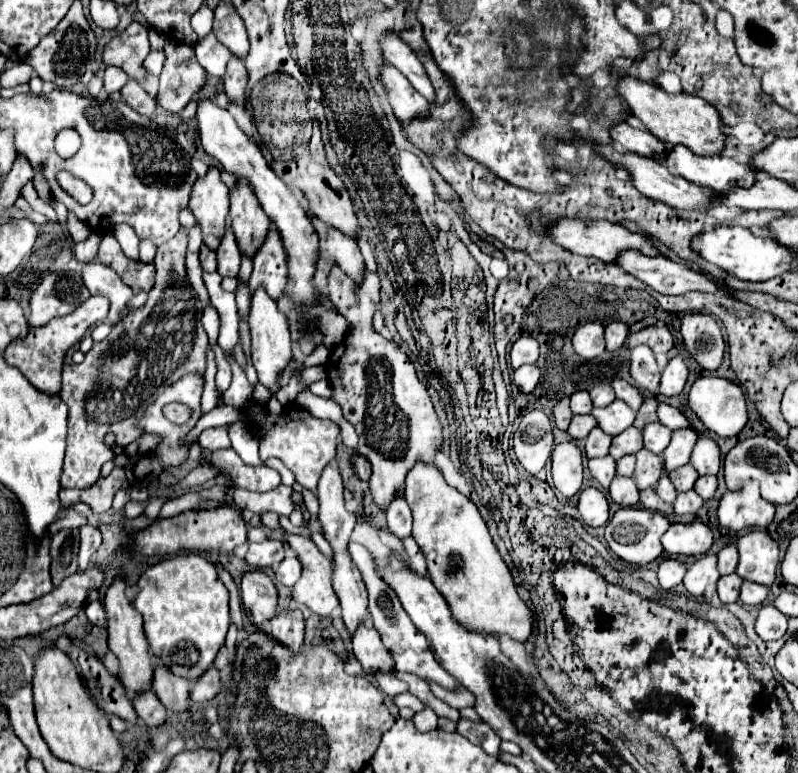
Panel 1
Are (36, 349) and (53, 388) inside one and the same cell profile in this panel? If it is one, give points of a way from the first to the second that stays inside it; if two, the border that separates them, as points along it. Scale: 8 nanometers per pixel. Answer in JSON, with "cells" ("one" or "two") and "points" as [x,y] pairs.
{"cells":"one","points":[[46,367]]}

